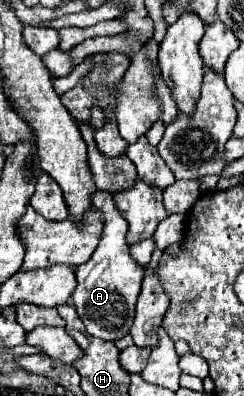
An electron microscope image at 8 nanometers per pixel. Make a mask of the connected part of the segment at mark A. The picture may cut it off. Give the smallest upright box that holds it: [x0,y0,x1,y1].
[72,191,144,341]

